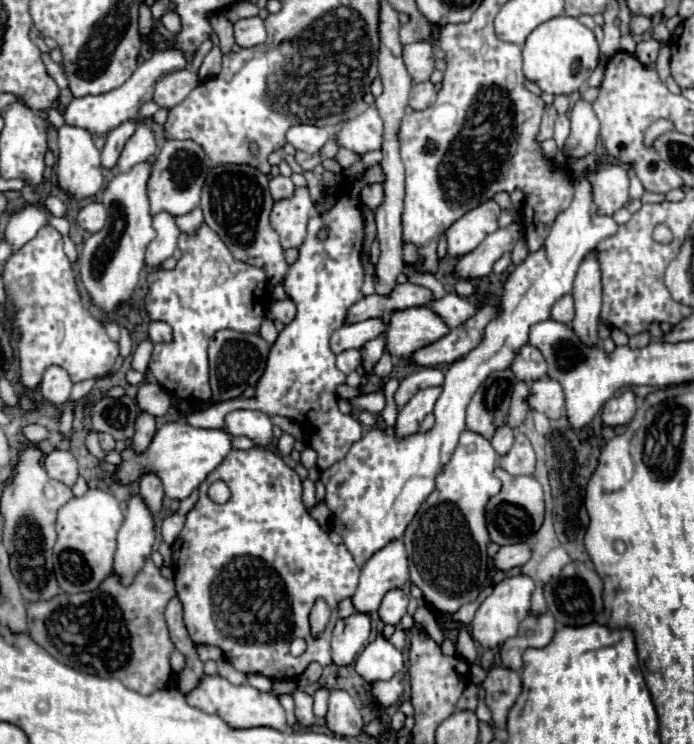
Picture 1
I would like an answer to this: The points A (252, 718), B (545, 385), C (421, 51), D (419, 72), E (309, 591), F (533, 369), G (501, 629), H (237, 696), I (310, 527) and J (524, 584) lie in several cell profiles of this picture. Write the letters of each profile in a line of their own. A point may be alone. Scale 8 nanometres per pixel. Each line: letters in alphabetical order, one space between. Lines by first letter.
A H
B
C D
E I
F
G J

